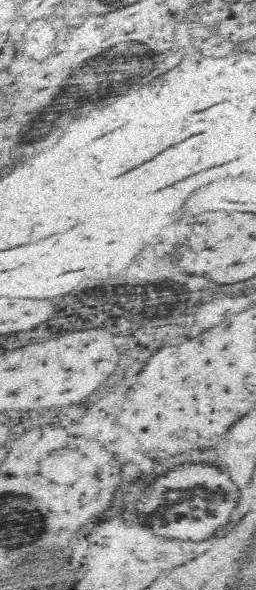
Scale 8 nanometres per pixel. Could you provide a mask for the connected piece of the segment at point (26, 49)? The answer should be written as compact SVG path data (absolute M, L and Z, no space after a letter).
M48 18L31 25L31 30L19 37L16 53L29 59L44 59L51 56L60 28L58 19Z

